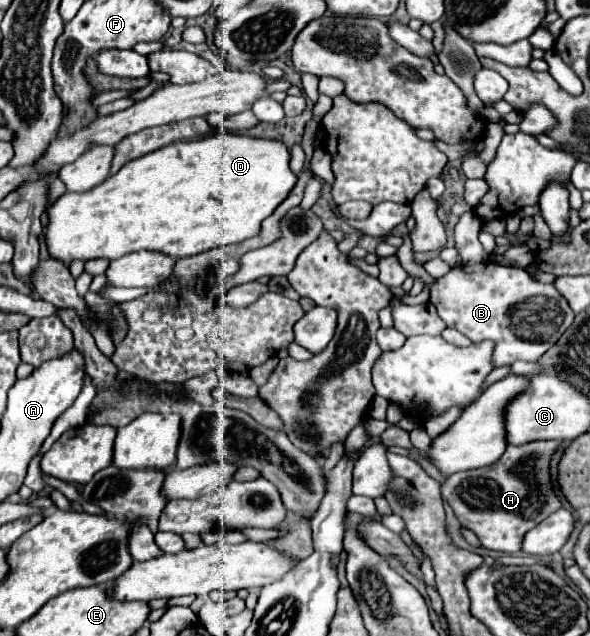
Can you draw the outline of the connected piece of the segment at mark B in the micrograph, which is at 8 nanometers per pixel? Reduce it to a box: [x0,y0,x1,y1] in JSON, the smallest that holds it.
[431,261,573,367]

